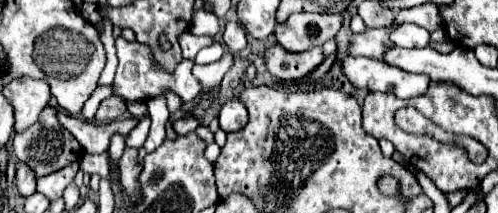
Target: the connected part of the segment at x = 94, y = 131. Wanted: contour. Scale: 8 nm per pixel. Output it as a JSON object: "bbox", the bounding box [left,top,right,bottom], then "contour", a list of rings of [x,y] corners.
{"bbox":[58,110,138,154],"contour":[[[58,110],[58,120],[80,142],[80,146],[84,148],[86,154],[106,152],[108,146],[110,146],[110,138],[114,134],[122,134],[126,138],[130,134],[130,130],[134,128],[134,124],[138,122],[136,118],[126,118],[126,120],[122,118],[122,120],[116,120],[116,122],[110,122],[106,126],[104,124],[96,126],[94,122],[74,118],[64,110]]]}

